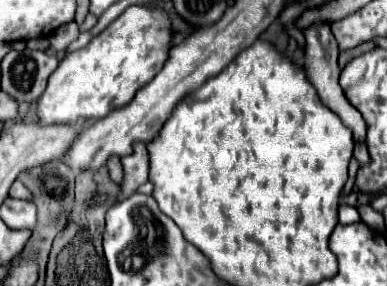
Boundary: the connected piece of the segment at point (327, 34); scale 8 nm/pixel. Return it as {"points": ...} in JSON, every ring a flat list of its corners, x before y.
{"points":[[316,24,316,26,310,26,310,30,304,32,306,36,306,42,308,42,308,48,306,48,306,60,304,60,304,66,306,66,306,76,310,80,310,84,318,90,318,96,320,100,334,112,340,116,340,120,350,126,350,130,354,132,354,140,356,142,364,142,366,140,366,122,364,118,360,116,360,112,350,104,346,102,346,96,338,84,338,76,340,76,340,68,338,68,338,46,336,46,336,38,332,38,332,32,330,32,330,26,328,24]]}

